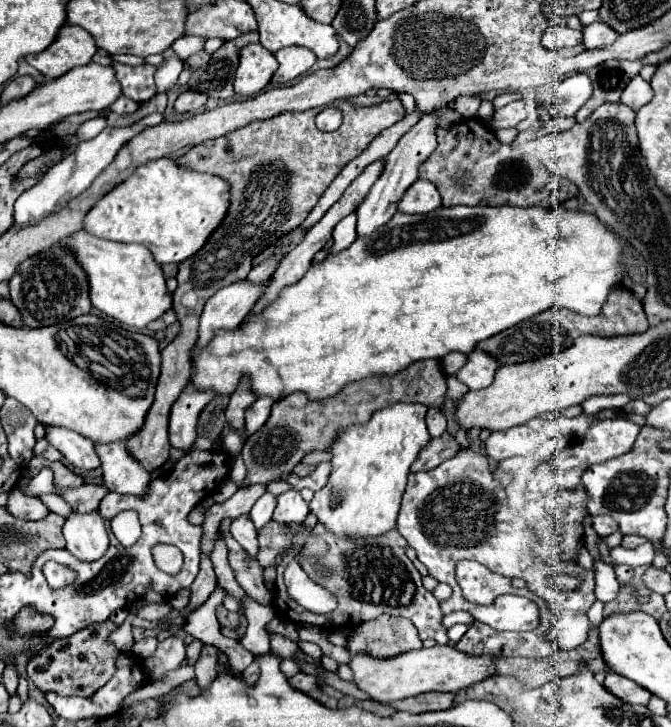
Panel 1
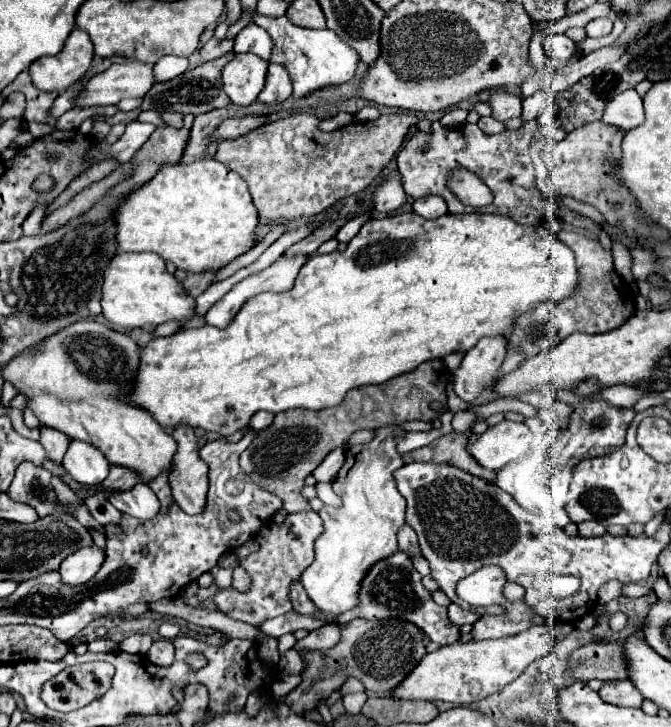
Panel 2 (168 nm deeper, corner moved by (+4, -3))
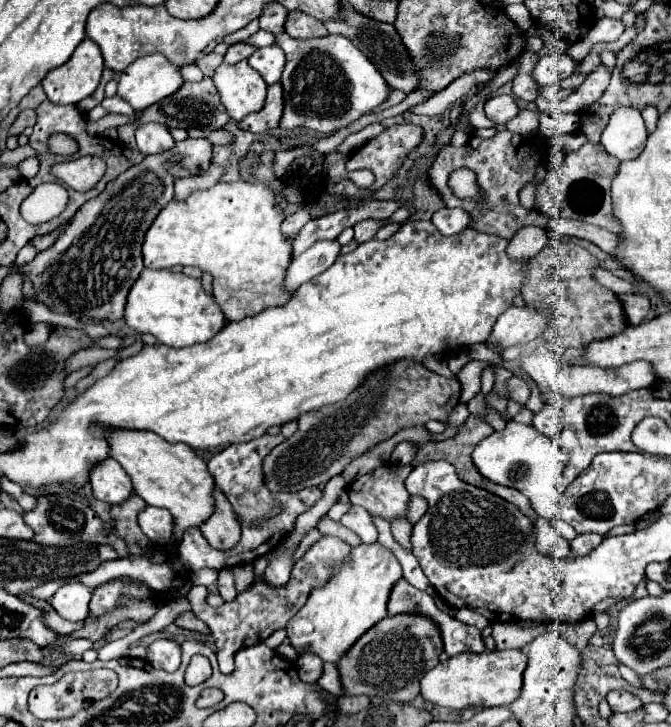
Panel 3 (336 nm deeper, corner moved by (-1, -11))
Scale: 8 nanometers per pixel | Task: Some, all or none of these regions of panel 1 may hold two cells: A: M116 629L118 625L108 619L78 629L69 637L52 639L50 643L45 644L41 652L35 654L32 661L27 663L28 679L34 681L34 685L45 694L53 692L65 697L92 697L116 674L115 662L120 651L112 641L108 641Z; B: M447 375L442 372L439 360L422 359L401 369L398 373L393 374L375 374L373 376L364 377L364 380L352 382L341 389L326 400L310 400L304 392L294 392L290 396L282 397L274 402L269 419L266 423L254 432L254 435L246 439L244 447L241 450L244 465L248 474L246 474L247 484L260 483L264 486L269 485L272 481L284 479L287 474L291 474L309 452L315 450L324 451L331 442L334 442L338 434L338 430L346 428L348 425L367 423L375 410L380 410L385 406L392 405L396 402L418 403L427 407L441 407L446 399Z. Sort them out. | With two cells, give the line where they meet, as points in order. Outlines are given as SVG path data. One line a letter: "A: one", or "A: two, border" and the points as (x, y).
A: one
B: one

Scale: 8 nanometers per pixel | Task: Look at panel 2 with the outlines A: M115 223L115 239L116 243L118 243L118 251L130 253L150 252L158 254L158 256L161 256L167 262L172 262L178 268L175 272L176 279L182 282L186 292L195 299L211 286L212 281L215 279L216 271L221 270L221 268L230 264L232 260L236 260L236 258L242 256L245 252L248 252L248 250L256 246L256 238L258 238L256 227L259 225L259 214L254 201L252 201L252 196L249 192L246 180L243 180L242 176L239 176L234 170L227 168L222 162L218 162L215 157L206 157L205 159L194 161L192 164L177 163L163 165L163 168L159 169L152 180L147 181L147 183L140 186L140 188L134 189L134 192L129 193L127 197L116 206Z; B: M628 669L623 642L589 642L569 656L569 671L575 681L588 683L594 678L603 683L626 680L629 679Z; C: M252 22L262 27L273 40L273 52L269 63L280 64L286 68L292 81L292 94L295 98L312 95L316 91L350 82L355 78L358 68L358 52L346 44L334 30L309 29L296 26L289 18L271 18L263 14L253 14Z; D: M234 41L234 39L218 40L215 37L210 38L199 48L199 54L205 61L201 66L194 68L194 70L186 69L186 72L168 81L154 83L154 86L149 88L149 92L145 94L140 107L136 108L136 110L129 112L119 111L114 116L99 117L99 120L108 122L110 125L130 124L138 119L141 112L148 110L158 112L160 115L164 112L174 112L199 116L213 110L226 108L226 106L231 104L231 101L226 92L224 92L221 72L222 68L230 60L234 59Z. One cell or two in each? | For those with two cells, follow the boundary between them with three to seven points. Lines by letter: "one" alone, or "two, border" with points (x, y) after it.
A: two, border (178, 269), (192, 272), (215, 271)
B: one
C: one
D: two, border (232, 53), (229, 52), (205, 61)

